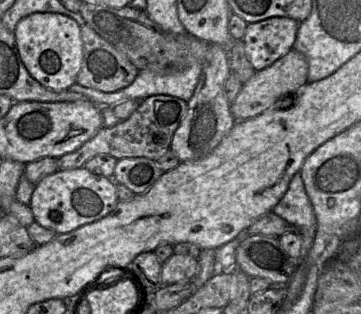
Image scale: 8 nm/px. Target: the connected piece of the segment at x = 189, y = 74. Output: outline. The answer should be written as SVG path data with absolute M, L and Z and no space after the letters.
M195 63L180 70L141 70L129 86L116 92L103 92L97 89L81 86L77 83L71 85L69 90L85 95L86 98L99 106L103 118L103 127L112 127L121 121L114 115L112 106L121 101L128 99L141 101L152 95L166 94L178 97L187 102L194 93L202 69L202 64Z

